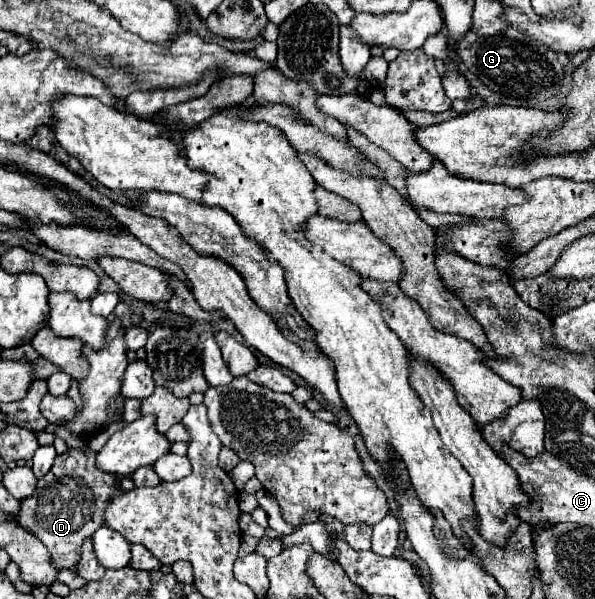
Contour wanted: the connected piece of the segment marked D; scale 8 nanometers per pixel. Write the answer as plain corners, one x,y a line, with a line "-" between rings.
89,447
71,449
55,459
53,469
37,483
35,493
21,501
17,523
43,541
57,569
71,569
81,553
81,541
103,525
105,501
117,485
113,475
95,467
95,451

